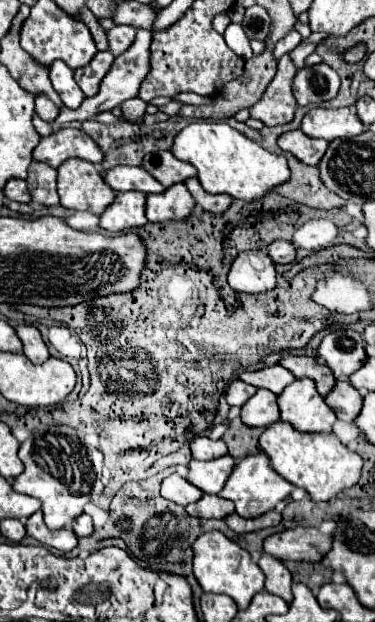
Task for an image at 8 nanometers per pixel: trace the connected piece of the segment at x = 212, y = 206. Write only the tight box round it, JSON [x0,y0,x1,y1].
[186,178,232,214]

